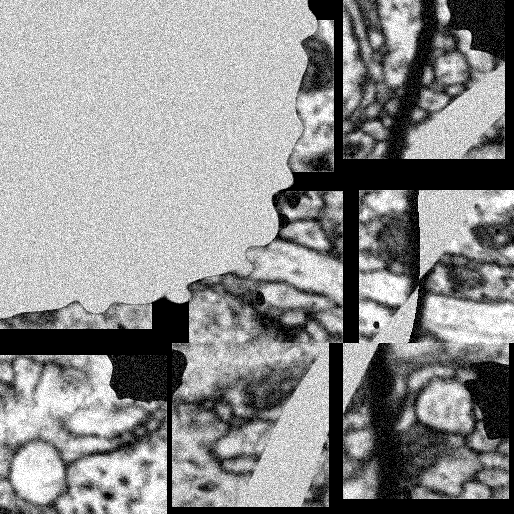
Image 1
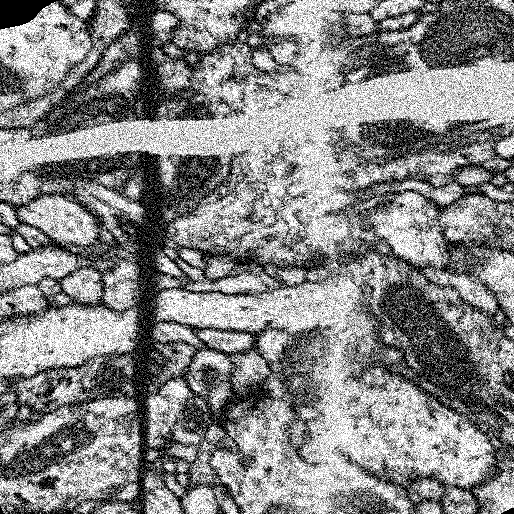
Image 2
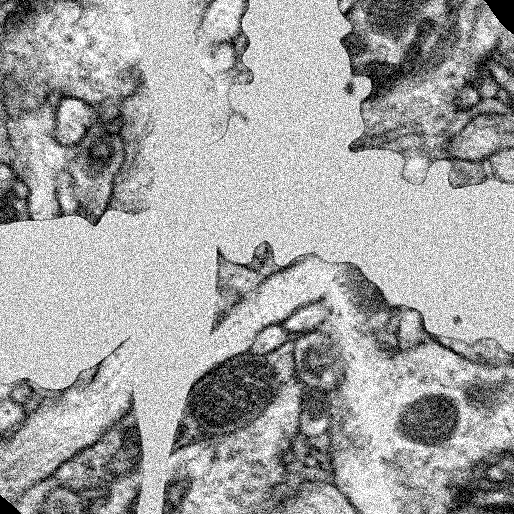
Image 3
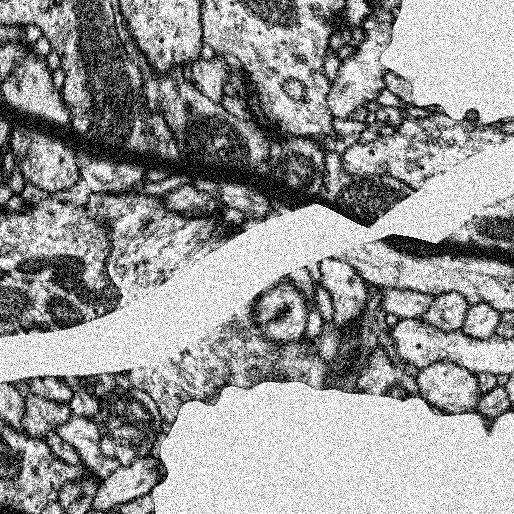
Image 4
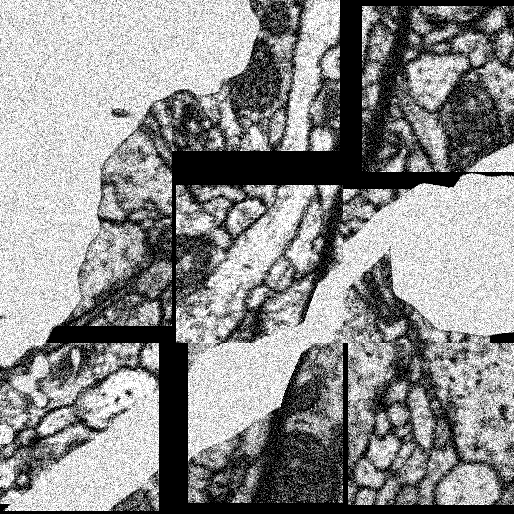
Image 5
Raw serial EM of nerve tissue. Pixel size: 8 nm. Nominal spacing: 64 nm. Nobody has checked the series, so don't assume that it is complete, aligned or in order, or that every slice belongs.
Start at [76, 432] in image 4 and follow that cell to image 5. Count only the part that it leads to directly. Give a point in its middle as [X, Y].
[412, 471]

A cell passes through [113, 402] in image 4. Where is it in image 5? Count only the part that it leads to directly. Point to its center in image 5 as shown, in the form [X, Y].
[382, 450]

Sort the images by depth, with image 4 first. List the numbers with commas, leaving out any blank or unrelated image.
4, 3, 2, 1, 5

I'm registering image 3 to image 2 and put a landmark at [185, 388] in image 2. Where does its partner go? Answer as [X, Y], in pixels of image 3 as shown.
[297, 383]

